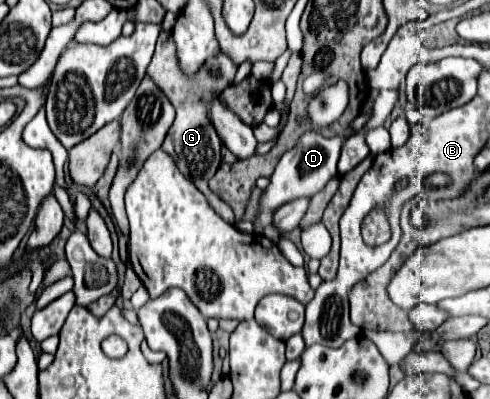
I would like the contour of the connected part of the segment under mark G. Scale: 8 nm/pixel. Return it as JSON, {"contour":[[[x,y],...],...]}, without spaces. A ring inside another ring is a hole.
{"contour":[[[163,31],[159,35],[153,59],[147,67],[147,77],[157,87],[161,87],[161,91],[167,95],[167,99],[173,103],[173,107],[177,111],[175,123],[171,125],[161,149],[175,159],[179,171],[207,197],[207,201],[215,209],[215,213],[221,219],[225,219],[227,223],[235,222],[233,210],[227,203],[221,203],[221,199],[217,199],[217,195],[213,195],[207,187],[207,181],[215,175],[215,171],[221,165],[221,153],[219,153],[221,141],[217,139],[217,133],[213,131],[213,125],[209,123],[205,103],[199,101],[199,95],[203,95],[203,97],[207,97],[209,93],[219,95],[225,87],[231,85],[235,71],[237,71],[237,67],[233,67],[233,63],[229,63],[229,59],[225,59],[225,55],[219,55],[217,59],[213,59],[213,63],[209,63],[209,67],[205,67],[205,71],[201,71],[201,75],[197,75],[197,79],[185,79],[185,75],[181,75],[181,71],[177,71],[175,47],[173,47],[173,39],[167,31]]]}

